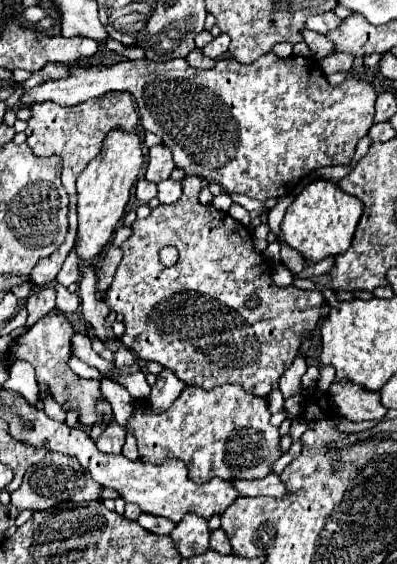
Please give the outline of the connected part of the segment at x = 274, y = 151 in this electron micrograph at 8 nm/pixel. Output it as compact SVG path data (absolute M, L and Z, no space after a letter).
M265 54L251 64L239 64L233 58L217 60L211 70L197 70L189 66L185 58L173 58L167 62L123 60L97 68L73 66L69 78L47 80L31 88L21 96L21 104L29 106L39 100L51 100L63 106L73 106L113 90L127 90L135 96L139 114L145 116L145 122L141 122L143 128L163 140L163 144L171 150L177 168L185 174L217 182L229 194L245 194L259 202L289 194L303 176L317 168L349 164L357 142L373 126L373 106L377 98L377 90L355 76L347 78L339 86L327 84L319 62L313 58L279 58L275 54Z

